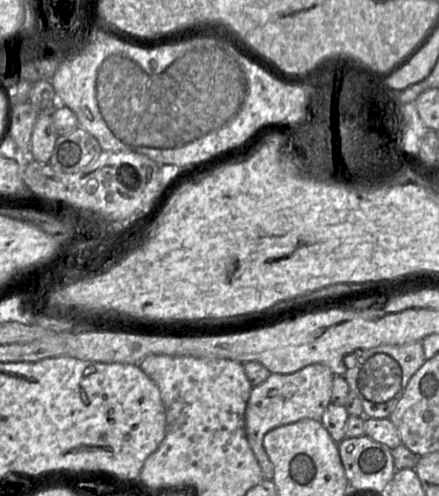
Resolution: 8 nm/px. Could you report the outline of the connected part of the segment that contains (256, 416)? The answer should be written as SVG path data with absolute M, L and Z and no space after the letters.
M310 364L290 374L270 373L260 385L252 388L245 410L246 436L266 480L272 480L274 466L264 447L263 439L270 430L302 419L321 421L322 415L331 403L332 370L323 364Z

